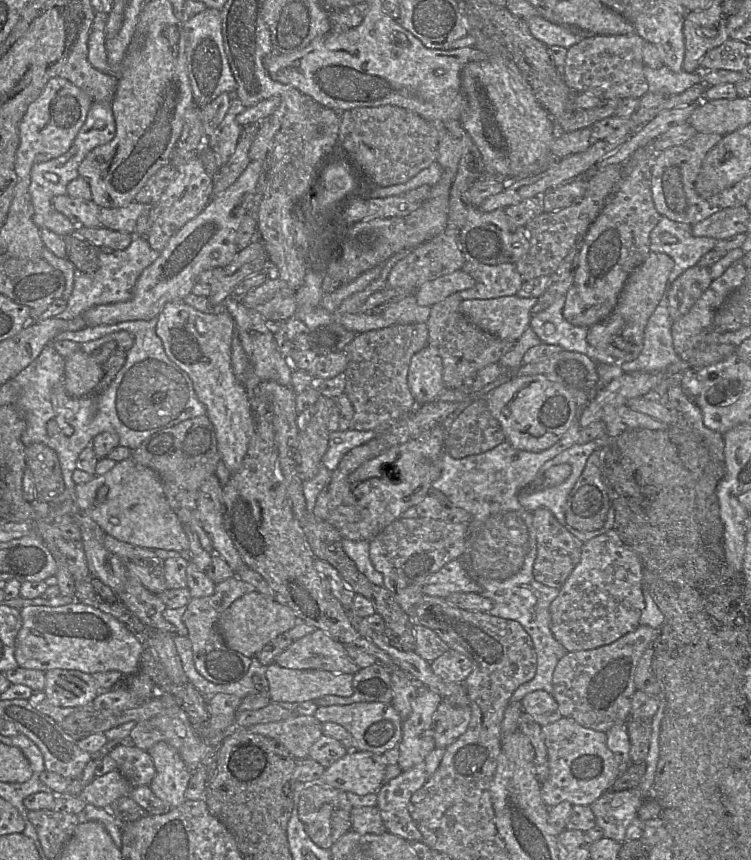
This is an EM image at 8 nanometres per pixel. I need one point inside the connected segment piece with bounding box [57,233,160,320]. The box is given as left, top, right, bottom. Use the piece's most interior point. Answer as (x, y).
(114, 281)

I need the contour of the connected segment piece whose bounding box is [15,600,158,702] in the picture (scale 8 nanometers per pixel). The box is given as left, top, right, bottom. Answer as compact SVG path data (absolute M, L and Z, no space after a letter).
M74 601L58 607L27 606L20 609L22 627L15 640L15 659L21 668L41 670L78 670L87 674L119 671L127 678L129 689L140 701L145 702L158 693L152 679L140 671L143 644L119 620L98 608Z

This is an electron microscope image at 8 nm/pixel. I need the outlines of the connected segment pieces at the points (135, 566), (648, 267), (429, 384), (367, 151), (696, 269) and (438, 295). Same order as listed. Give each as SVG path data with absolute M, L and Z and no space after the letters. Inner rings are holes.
M106 534L104 546L118 556L130 576L135 576L152 593L160 593L168 588L164 575L164 560L150 548L120 541Z
M650 252L645 261L628 277L610 315L588 328L588 344L604 351L617 362L636 359L642 350L647 321L661 299L673 266L674 261L667 254Z
M427 345L412 356L407 381L417 405L437 400L445 385L442 359L435 348Z
M394 105L340 113L339 143L354 155L376 186L405 183L438 159L437 128L416 113Z
M694 265L672 283L668 293L668 309L672 322L687 314L711 284L710 270Z
M460 269L424 283L415 291L415 298L418 305L432 307L451 294L471 289L474 286L475 280Z

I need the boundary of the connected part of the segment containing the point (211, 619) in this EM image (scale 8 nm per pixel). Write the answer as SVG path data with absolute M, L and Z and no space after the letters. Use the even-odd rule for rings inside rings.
M232 576L215 584L212 595L200 598L191 598L182 620L188 629L188 637L192 642L193 660L196 670L205 679L215 684L230 684L242 679L251 664L251 658L231 649L226 644L217 629L220 615L241 596L256 591L256 588L237 576Z

